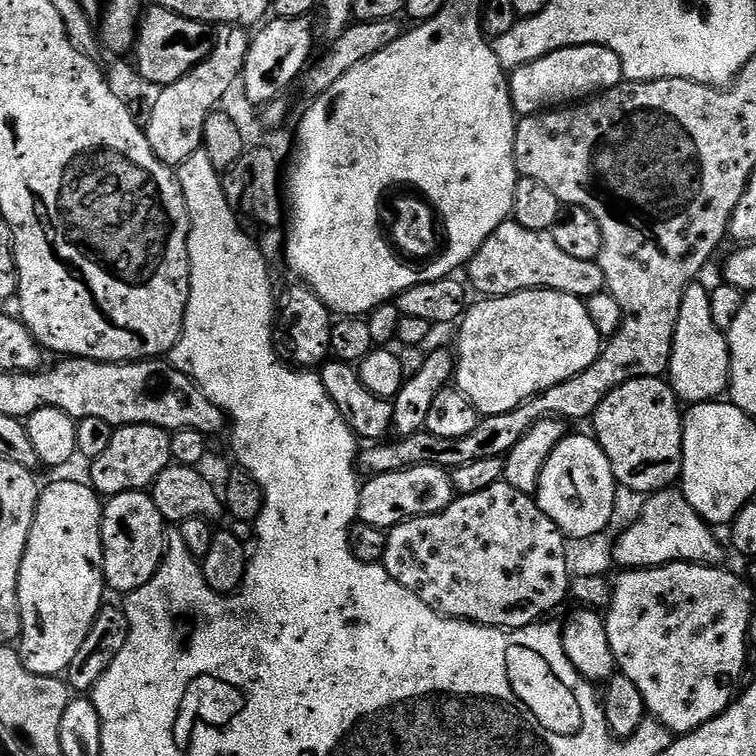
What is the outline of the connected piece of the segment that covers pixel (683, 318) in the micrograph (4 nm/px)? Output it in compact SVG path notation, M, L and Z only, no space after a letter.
M700 282L684 287L682 306L678 306L678 326L674 326L674 342L666 379L676 392L677 400L685 405L705 404L708 400L721 399L727 393L731 378L728 337L714 326L710 310L710 291Z

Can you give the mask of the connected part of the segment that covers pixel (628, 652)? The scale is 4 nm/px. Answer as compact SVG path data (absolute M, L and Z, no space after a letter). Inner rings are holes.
M662 564L659 568L624 570L619 574L621 576L617 578L616 584L614 580L614 587L610 592L612 605L609 606L608 612L606 611L610 650L614 650L619 675L630 678L630 682L634 682L634 686L638 686L647 715L655 720L656 723L662 725L663 728L667 728L673 734L683 734L698 730L706 722L710 722L714 717L722 715L728 709L729 704L734 699L734 693L737 691L736 679L744 672L744 663L747 662L748 651L750 651L748 627L754 618L752 592L748 589L750 587L749 581L743 575L740 575L740 577L735 576L732 572L727 572L724 566L709 566L707 564Z

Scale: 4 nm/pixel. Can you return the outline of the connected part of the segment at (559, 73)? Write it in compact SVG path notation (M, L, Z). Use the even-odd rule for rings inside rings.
M597 44L554 50L521 68L511 69L508 89L512 108L520 116L555 110L583 102L601 92L617 88L624 80L622 62L614 50Z

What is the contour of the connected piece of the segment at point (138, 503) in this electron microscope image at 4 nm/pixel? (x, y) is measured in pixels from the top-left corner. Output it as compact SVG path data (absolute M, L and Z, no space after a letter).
M147 491L123 492L103 505L100 537L104 547L104 582L121 594L146 586L166 558L166 521Z

